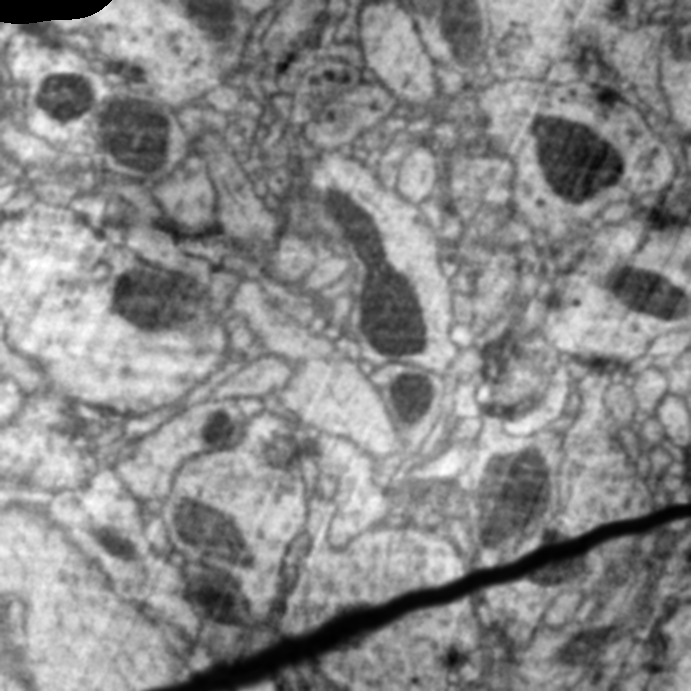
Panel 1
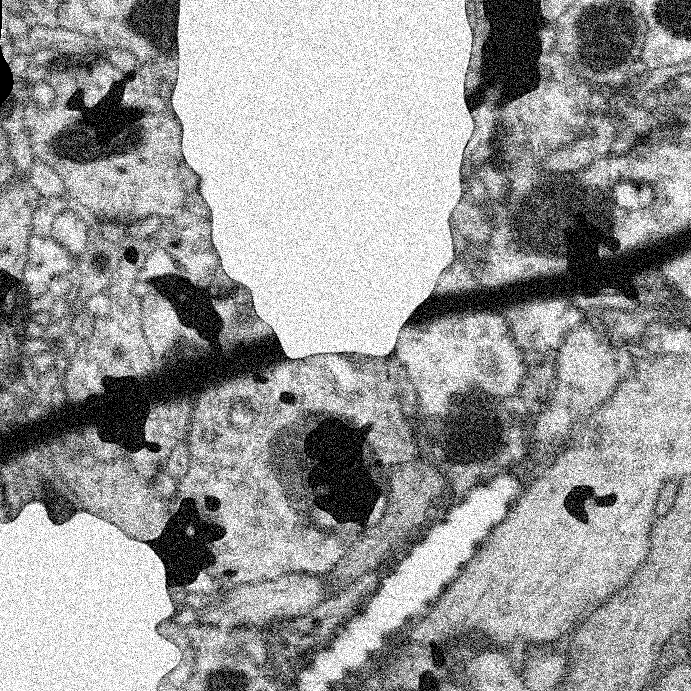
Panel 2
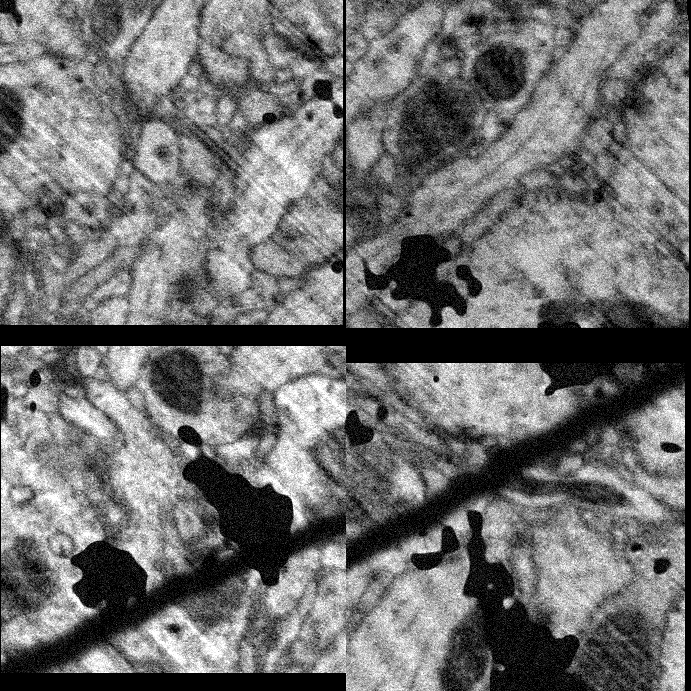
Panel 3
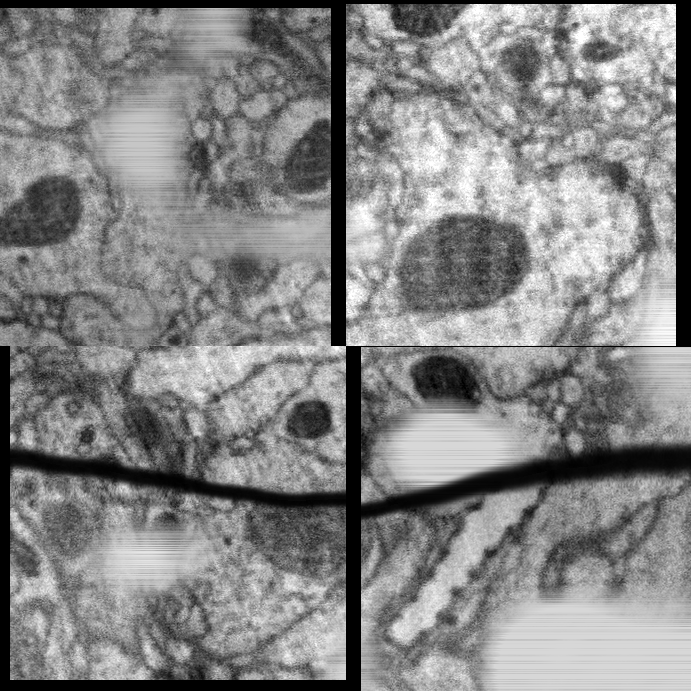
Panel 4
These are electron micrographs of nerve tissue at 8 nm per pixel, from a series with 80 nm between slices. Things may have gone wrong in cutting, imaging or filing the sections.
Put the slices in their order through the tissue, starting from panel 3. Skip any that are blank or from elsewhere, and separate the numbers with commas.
3, 1, 2, 4

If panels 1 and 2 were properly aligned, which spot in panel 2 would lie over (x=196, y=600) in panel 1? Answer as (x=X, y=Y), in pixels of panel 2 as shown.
(x=493, y=447)

